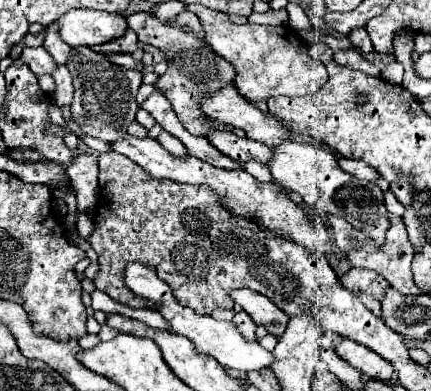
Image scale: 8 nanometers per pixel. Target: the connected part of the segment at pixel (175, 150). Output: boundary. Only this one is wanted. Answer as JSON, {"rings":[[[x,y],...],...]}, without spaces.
{"rings":[[[162,132],[162,134],[158,136],[158,142],[160,142],[172,156],[176,156],[176,158],[188,158],[188,152],[186,152],[184,146],[180,144],[180,140],[176,140],[172,134]]]}

